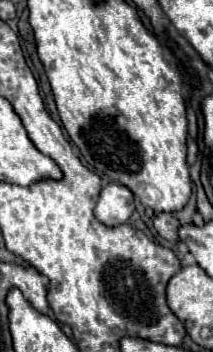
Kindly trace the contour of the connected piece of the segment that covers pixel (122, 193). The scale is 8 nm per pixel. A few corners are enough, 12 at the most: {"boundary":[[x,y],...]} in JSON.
{"boundary":[[108,183],[94,215],[104,225],[120,225],[134,213],[126,185]]}

